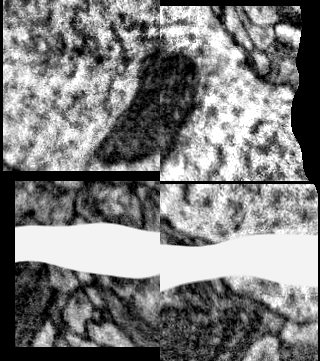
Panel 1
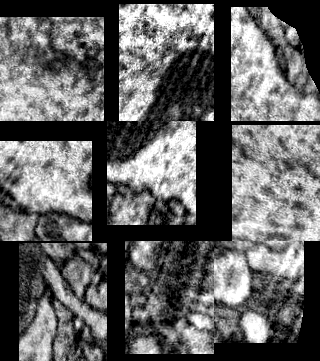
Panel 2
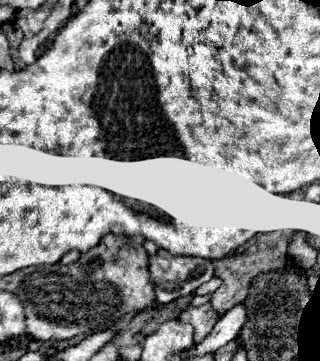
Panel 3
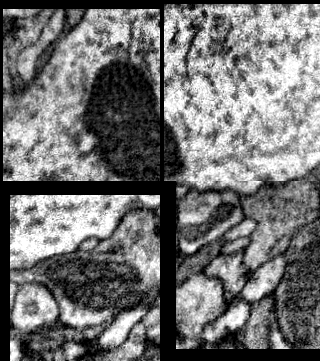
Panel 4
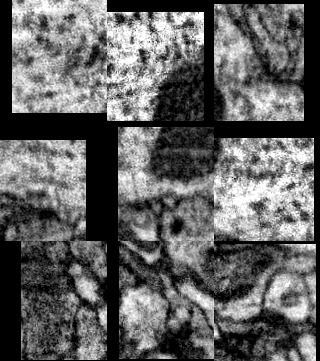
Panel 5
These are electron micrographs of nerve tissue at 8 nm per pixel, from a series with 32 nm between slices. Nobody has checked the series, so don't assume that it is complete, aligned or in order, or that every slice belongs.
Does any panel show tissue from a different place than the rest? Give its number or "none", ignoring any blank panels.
none

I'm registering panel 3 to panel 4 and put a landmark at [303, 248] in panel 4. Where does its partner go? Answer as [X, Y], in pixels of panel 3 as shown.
[265, 294]

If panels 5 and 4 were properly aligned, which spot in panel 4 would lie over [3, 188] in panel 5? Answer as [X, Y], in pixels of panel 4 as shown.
[300, 172]

